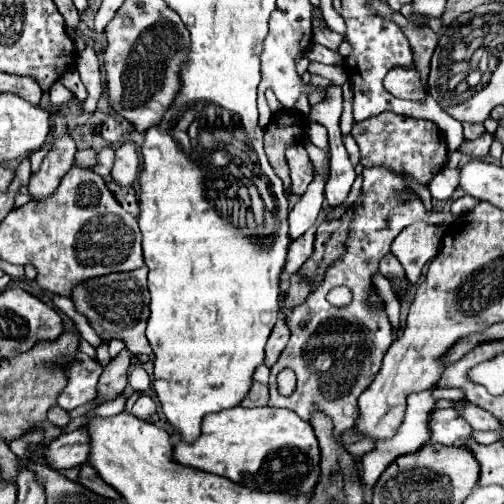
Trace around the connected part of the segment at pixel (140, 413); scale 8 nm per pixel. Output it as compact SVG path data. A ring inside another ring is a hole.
M141 394L131 410L131 414L141 418L141 420L149 420L155 412L157 412L157 404L153 402L153 398L149 394Z

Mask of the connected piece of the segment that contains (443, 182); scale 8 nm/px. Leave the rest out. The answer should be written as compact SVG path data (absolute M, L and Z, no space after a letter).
M451 168L441 170L441 172L431 180L431 184L429 184L431 196L433 196L435 200L449 200L451 194L455 192L455 188L457 188L457 174L459 174L457 168L453 168L453 170L451 170Z

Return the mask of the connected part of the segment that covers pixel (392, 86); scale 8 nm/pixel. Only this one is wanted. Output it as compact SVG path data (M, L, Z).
M393 68L385 76L385 88L395 94L395 98L409 98L409 100L421 100L427 96L425 88L421 86L419 74L415 68Z

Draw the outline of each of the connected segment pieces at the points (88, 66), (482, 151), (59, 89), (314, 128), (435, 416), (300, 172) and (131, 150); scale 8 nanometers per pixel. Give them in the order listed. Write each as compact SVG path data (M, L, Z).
M87 46L79 58L77 58L77 70L81 74L81 82L85 84L87 88L87 100L83 102L83 108L87 112L95 112L95 106L97 106L97 100L99 96L103 94L103 80L101 80L101 66L99 66L99 60L97 60L97 52L95 48Z
M485 132L485 134L481 134L479 138L475 138L475 140L471 140L471 142L463 142L459 150L461 150L463 154L481 158L481 156L487 156L487 154L489 154L489 146L491 146L491 142L493 142L493 134Z
M57 81L49 91L49 98L52 104L66 103L72 96L73 94L60 81Z
M309 122L309 140L319 146L319 148L327 148L327 132L321 124L317 122Z
M435 408L429 414L429 432L431 432L431 442L437 444L453 444L461 438L471 436L473 428L461 420L461 416L457 416L457 412L453 408Z
M303 144L289 148L287 164L289 164L289 170L291 170L291 180L293 180L291 192L303 194L309 186L309 156L307 156Z
M133 140L123 142L115 152L115 164L111 170L113 180L117 180L121 186L133 184L133 180L139 174L139 164L141 164L141 158L139 158L137 144Z

